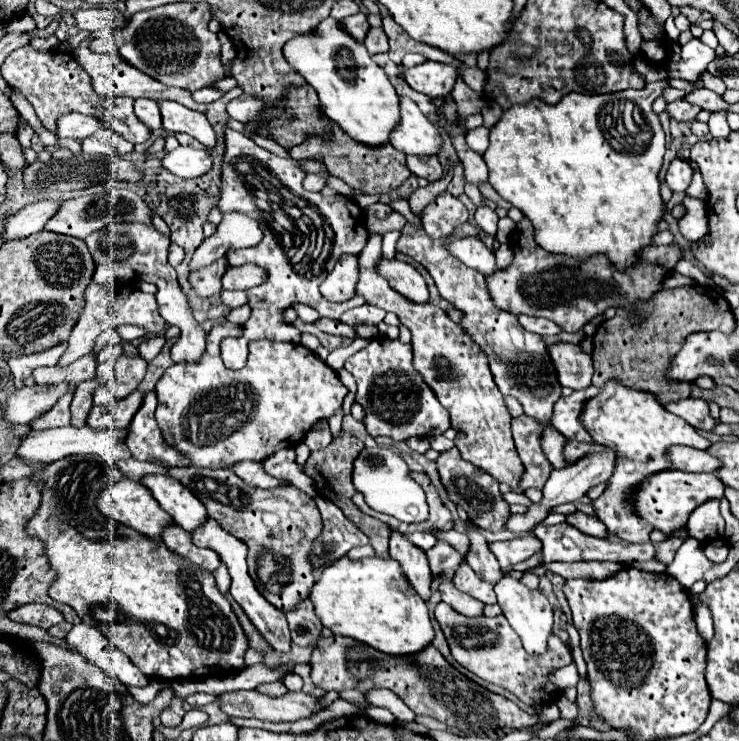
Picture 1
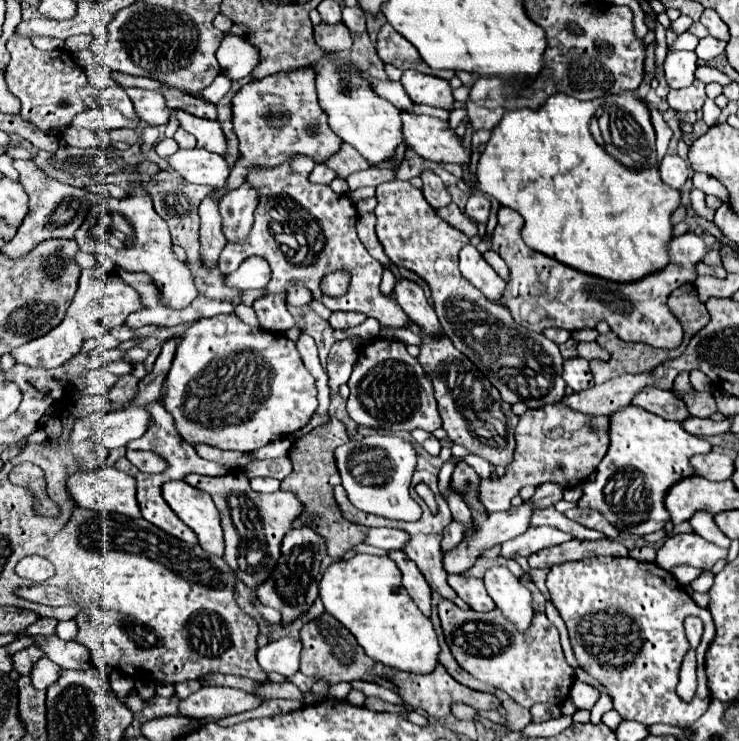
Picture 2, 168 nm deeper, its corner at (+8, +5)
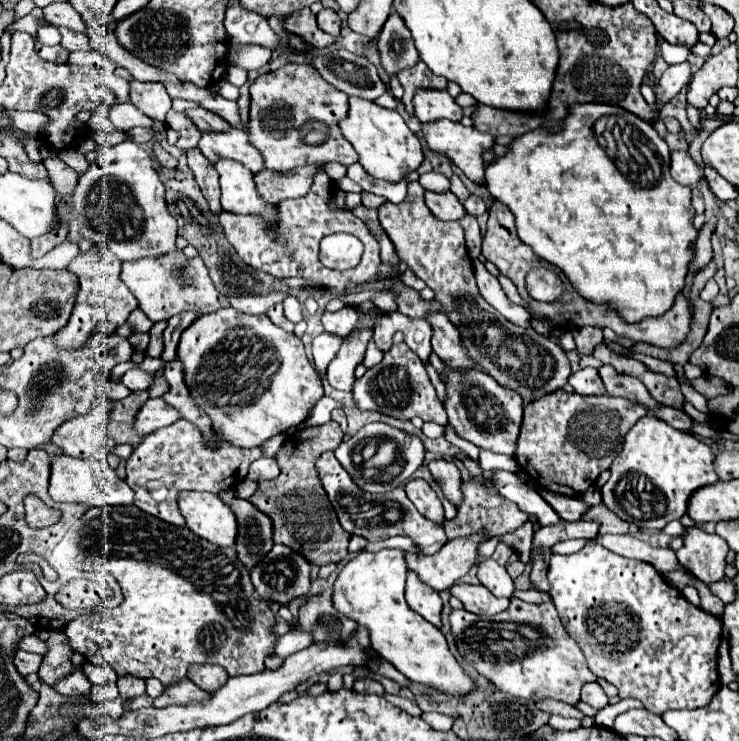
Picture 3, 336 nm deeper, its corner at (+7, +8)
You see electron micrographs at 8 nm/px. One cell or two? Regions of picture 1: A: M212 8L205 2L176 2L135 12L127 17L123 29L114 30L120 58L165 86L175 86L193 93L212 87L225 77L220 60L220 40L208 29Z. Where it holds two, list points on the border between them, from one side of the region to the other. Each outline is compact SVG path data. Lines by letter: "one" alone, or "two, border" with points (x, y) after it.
A: one

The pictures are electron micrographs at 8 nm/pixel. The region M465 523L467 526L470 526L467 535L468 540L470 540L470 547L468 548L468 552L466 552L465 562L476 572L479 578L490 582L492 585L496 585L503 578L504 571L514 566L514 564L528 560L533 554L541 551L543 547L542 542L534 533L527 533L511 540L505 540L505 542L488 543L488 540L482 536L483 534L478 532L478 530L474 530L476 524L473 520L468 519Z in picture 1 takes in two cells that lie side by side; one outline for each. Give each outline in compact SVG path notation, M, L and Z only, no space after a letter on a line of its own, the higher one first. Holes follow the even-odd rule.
M468 519L465 523L470 526L467 535L468 540L470 540L470 547L466 552L465 562L476 572L479 578L496 585L503 578L504 570L501 569L494 553L489 549L488 540L478 530L474 530L475 522Z
M527 533L511 540L505 540L505 542L489 543L489 549L494 553L496 561L504 571L514 564L528 560L533 554L541 551L542 547L542 542L534 533Z

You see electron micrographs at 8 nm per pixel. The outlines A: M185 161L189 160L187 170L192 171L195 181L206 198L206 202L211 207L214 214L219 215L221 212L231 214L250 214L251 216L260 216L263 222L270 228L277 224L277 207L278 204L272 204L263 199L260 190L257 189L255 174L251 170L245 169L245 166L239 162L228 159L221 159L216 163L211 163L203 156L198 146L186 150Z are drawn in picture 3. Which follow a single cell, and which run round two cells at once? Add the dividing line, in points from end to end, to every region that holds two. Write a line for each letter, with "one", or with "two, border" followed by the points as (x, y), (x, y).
A: two, border (213, 164), (219, 176), (219, 202), (222, 211)

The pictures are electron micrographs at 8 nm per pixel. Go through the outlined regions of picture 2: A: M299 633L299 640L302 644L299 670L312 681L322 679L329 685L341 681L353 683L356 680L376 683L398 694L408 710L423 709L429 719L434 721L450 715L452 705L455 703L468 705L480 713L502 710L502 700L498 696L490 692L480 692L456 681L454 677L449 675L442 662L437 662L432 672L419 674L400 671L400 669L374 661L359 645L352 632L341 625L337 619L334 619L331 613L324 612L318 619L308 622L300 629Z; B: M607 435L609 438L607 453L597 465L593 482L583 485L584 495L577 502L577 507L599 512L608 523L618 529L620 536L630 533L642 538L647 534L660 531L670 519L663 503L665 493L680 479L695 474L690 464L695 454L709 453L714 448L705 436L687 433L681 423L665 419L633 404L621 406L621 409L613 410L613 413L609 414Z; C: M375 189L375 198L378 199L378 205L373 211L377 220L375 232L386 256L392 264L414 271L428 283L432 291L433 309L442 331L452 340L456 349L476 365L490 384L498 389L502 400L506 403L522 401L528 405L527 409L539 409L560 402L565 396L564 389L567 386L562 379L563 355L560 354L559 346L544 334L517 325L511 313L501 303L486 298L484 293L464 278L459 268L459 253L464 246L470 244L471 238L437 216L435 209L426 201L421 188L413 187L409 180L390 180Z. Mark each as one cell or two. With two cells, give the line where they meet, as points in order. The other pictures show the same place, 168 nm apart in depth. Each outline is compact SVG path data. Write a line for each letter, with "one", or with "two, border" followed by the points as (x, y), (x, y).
A: one
B: one
C: one

